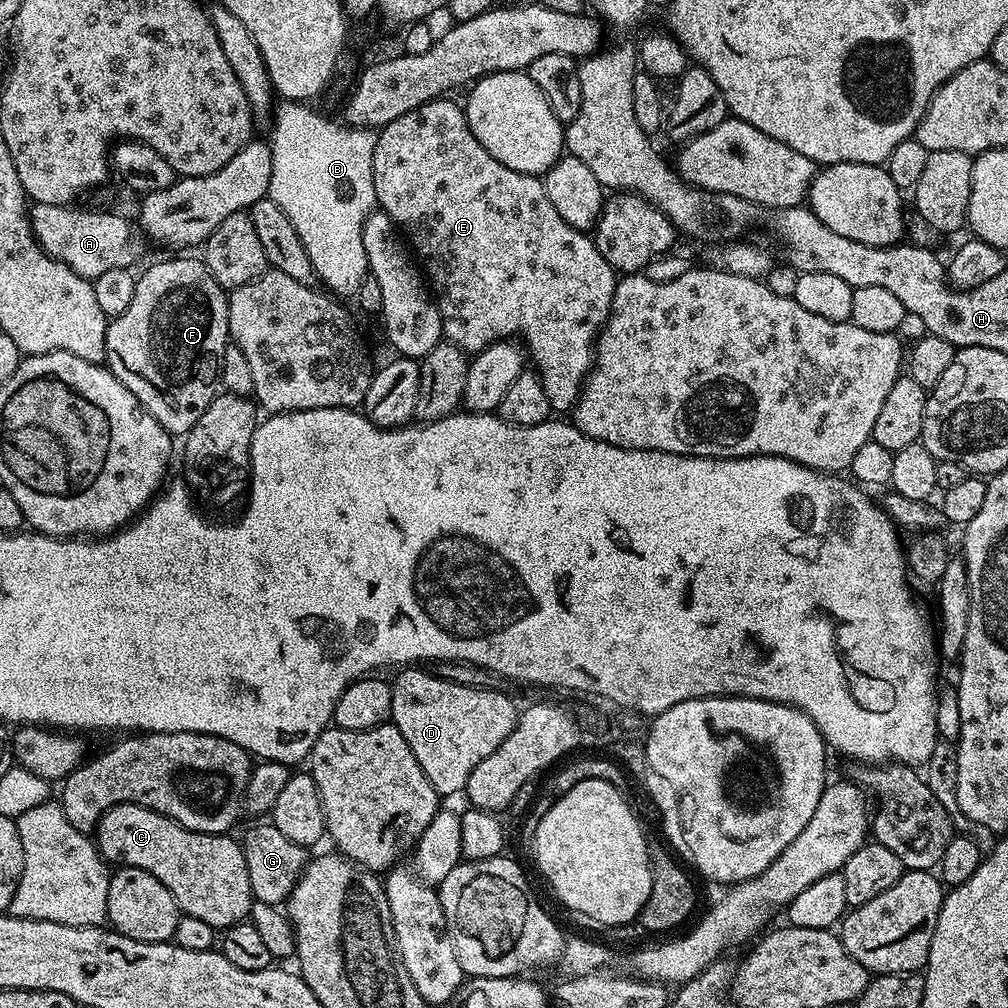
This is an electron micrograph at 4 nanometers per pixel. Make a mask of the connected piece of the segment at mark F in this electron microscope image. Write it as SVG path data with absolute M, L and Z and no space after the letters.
M203 259L160 260L136 278L134 299L122 314L111 317L106 330L106 366L138 398L140 405L170 434L186 434L202 418L218 394L220 367L228 348L228 298L225 289L208 273Z

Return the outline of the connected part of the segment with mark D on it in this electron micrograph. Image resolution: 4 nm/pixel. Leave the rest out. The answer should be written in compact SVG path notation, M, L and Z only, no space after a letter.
M408 666L395 673L396 680L391 681L391 723L406 738L406 746L414 750L414 758L418 758L418 766L422 766L430 786L441 798L448 798L455 792L463 793L470 774L474 774L474 766L482 758L490 758L506 742L516 725L518 707L504 692L462 686L420 670Z

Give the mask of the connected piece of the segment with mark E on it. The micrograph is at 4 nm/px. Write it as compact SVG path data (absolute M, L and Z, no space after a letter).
M452 98L426 102L402 114L402 118L394 118L394 122L390 122L385 128L379 129L372 159L374 194L379 211L385 212L390 217L393 224L406 237L411 251L422 261L423 275L434 293L436 307L439 308L440 317L442 317L443 339L456 344L463 352L475 354L496 340L519 338L531 363L532 360L536 363L535 371L546 390L546 398L550 402L553 413L571 413L576 406L576 399L580 396L580 389L584 387L584 379L588 377L596 359L596 338L600 335L600 330L608 321L609 316L612 315L612 299L616 293L618 274L612 269L610 262L606 262L606 258L598 254L595 239L588 232L579 232L577 228L570 226L570 222L566 222L566 218L562 218L562 214L554 210L550 198L546 198L543 179L540 176L528 176L525 172L515 172L510 170L510 166L498 162L498 158L489 154L482 146L482 142L474 138L468 119L464 116L463 107L448 99Z

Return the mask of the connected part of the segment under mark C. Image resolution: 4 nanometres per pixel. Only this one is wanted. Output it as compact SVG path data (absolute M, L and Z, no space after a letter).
M116 804L94 829L94 843L105 861L154 874L174 894L174 902L183 915L202 918L217 930L247 921L253 903L244 849L239 839L232 838L183 828L169 816L140 804Z

